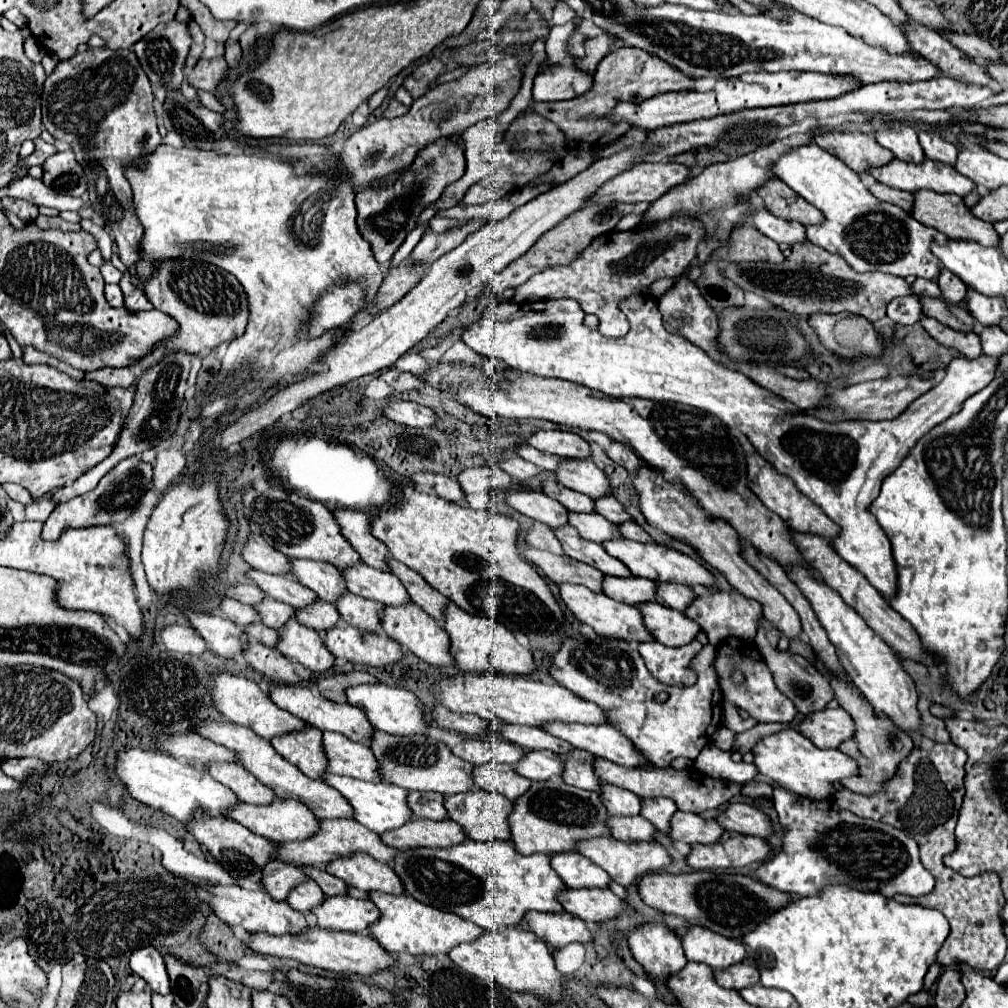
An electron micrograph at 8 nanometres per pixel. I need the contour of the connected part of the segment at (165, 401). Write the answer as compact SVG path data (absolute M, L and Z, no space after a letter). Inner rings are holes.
M173 353L173 355L167 355L159 365L155 365L153 369L145 371L137 383L137 393L135 393L135 399L133 399L133 407L129 411L129 417L125 419L125 425L123 425L123 431L119 435L119 441L115 445L115 449L111 451L111 455L107 459L103 459L101 463L97 463L93 469L89 469L89 473L77 477L73 481L71 487L61 487L53 493L53 501L55 503L61 503L61 501L69 501L77 495L83 495L87 491L91 491L99 479L111 471L119 461L131 457L131 455L139 455L151 447L157 447L159 443L167 441L175 431L177 431L177 425L179 425L179 417L181 417L181 405L185 401L185 391L187 387L193 387L195 385L195 379L197 379L197 371L201 367L201 359L195 357L195 355L187 355L187 353Z

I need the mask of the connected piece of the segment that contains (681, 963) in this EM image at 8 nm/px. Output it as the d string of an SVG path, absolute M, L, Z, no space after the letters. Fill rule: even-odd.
M645 923L645 925L639 925L631 935L629 935L629 949L633 953L633 959L643 967L643 971L651 977L655 989L657 989L657 997L661 997L665 1003L669 1005L679 1005L677 1003L677 997L673 995L673 991L669 989L669 977L671 973L677 973L685 967L687 963L687 957L683 953L683 947L681 947L681 941L677 939L677 935L665 927L665 925L653 925L653 923Z

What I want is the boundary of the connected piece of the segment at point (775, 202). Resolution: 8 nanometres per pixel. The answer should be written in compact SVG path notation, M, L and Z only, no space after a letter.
M767 181L759 191L759 197L763 197L765 207L781 219L797 221L801 225L821 225L825 217L821 217L819 209L815 209L811 203L807 203L803 197L799 197L791 187L787 187L783 181Z

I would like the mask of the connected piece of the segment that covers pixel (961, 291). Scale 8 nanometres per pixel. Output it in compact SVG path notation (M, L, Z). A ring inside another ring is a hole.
M941 269L941 275L939 275L937 283L939 283L939 289L943 293L943 299L947 303L959 305L965 299L965 295L967 295L967 285L957 275L949 273L947 269Z

